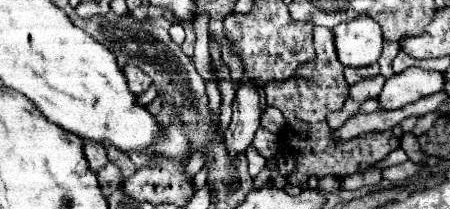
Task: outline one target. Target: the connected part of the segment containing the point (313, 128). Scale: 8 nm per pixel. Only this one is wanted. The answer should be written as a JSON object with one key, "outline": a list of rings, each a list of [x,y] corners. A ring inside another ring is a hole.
{"outline":[[[314,26],[313,42],[316,52],[320,52],[320,62],[300,68],[300,72],[286,82],[268,82],[264,86],[268,104],[276,106],[286,118],[286,126],[278,134],[278,138],[288,148],[296,164],[294,172],[286,178],[290,186],[304,186],[310,176],[322,178],[324,174],[332,176],[354,174],[360,164],[372,166],[384,160],[392,150],[400,146],[400,138],[394,136],[392,130],[370,132],[368,136],[362,134],[348,142],[336,142],[334,130],[326,122],[326,114],[342,110],[344,100],[348,98],[348,82],[344,78],[344,66],[340,64],[336,54],[332,30],[324,26]]]}

